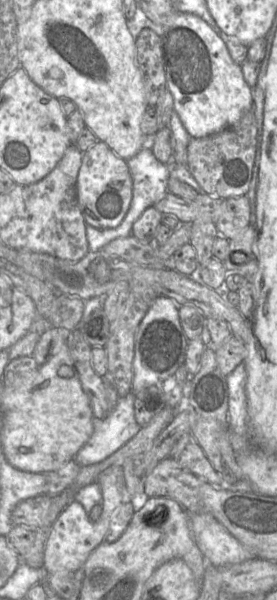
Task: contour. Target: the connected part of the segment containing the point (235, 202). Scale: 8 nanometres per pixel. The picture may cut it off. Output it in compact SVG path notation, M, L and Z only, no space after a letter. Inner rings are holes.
M246 195L224 199L222 203L222 212L216 220L216 228L219 235L222 235L229 240L238 236L250 226L250 213L250 201Z

